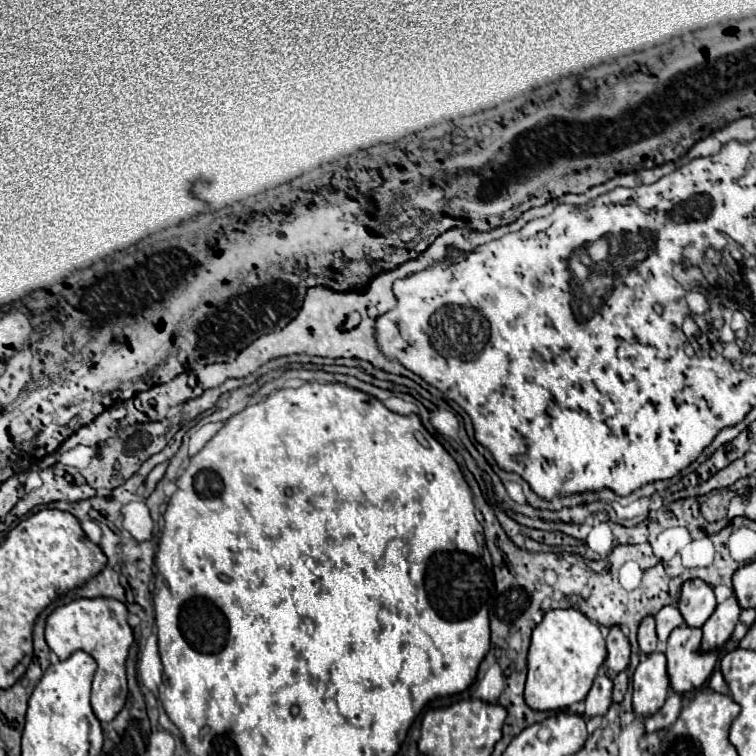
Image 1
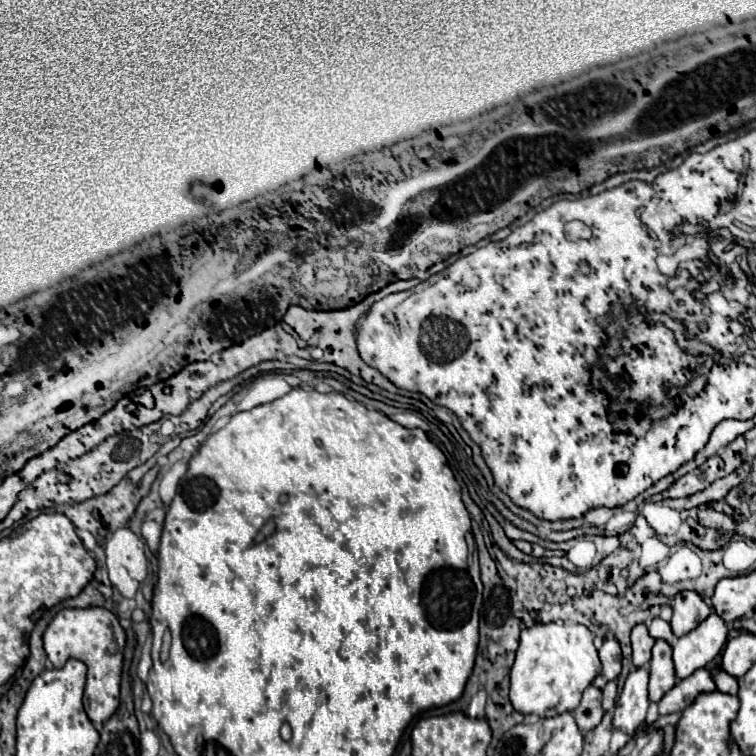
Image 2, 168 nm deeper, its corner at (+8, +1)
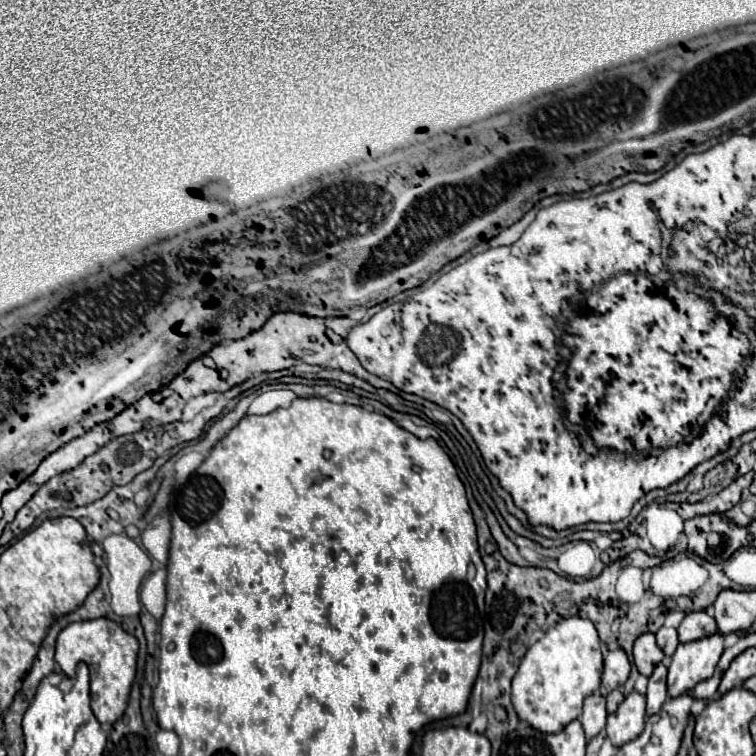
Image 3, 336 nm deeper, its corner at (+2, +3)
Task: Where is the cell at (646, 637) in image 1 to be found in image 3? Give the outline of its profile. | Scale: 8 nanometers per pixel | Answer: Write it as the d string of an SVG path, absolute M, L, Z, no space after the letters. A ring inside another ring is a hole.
M642 634L634 642L634 664L638 666L638 672L648 678L652 674L654 666L658 666L660 662L666 662L666 656L658 648L654 634Z

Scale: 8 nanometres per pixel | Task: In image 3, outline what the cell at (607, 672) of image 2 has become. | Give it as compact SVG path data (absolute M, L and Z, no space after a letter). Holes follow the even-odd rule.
M610 650L604 658L604 672L602 672L602 686L600 686L600 694L606 696L608 692L616 690L618 686L622 686L628 680L630 674L630 662L624 654L624 650Z

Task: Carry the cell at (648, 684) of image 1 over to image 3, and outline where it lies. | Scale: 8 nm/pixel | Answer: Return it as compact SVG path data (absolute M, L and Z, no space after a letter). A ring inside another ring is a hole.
M628 694L624 702L618 706L616 714L608 716L606 738L612 746L622 746L640 736L644 730L644 714L646 714L646 698L642 694Z

